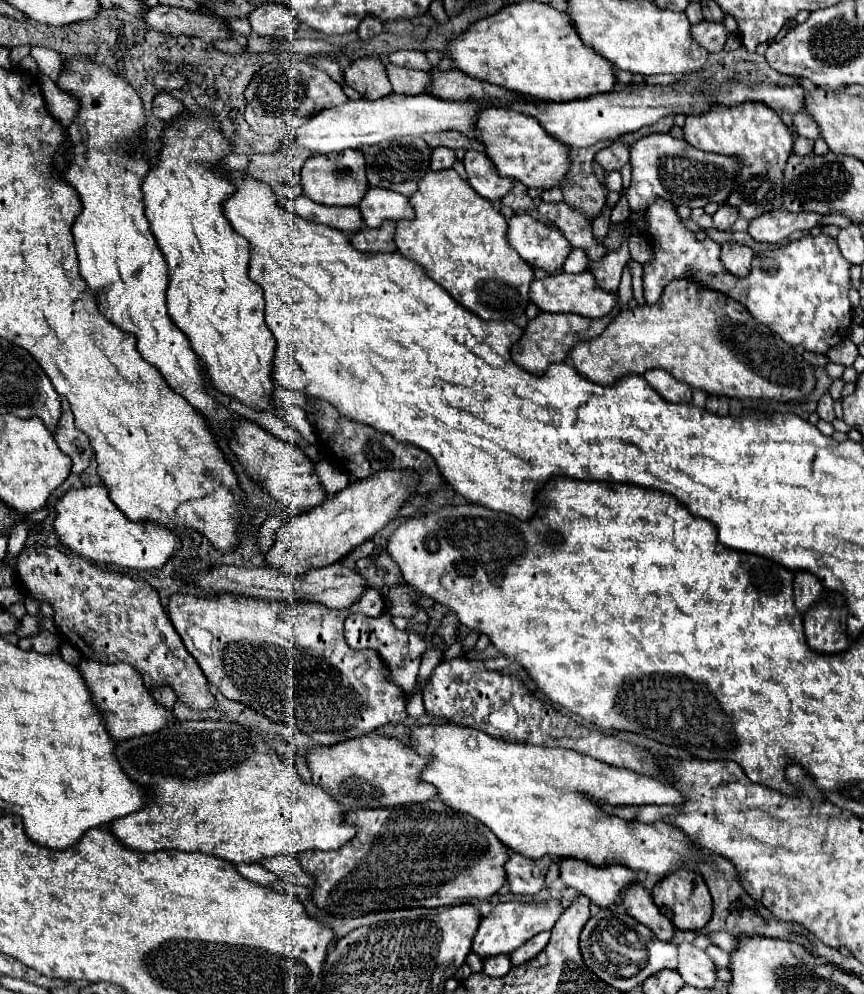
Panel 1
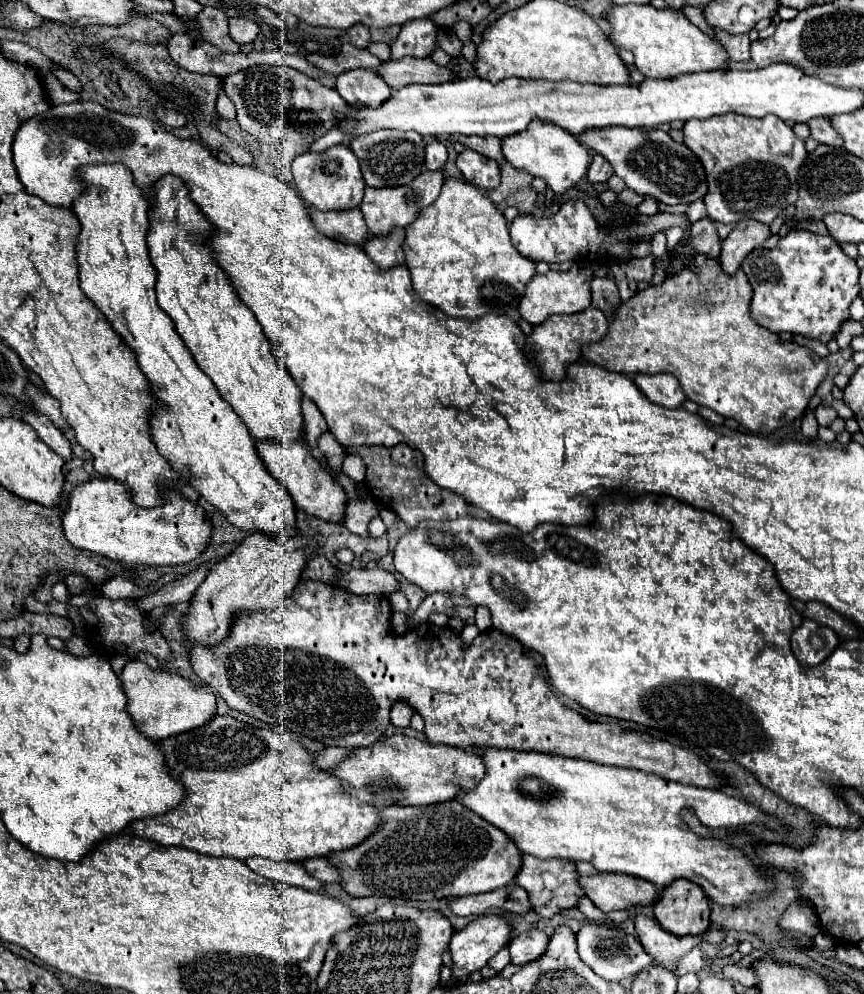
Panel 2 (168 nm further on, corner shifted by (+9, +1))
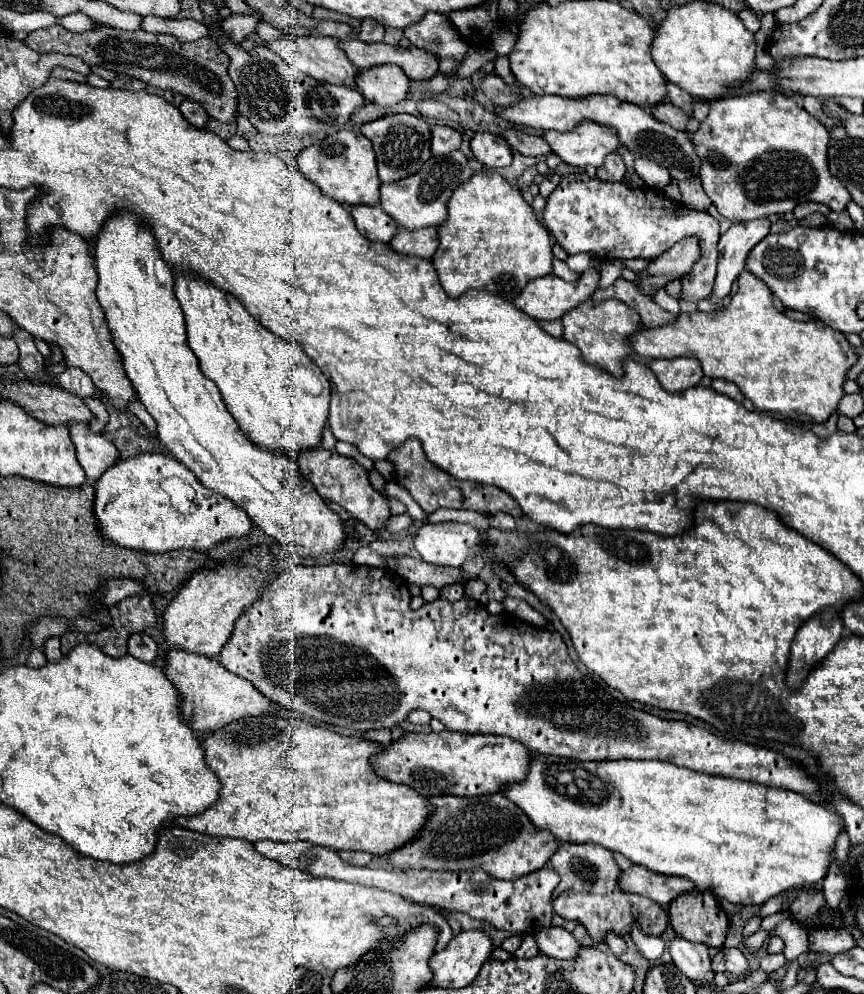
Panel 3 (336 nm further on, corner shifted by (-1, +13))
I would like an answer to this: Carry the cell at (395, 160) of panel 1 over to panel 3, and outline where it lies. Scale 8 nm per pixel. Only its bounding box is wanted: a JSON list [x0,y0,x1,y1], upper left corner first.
[360,114,430,182]

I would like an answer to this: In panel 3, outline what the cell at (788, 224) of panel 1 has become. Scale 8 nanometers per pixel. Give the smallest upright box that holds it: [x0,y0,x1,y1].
[712,218,770,302]

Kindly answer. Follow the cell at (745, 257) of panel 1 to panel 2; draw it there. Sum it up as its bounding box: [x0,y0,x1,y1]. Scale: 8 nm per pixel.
[584,260,828,435]

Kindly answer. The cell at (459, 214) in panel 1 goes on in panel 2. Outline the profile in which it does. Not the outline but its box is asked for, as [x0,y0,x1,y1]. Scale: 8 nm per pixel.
[406,178,536,320]

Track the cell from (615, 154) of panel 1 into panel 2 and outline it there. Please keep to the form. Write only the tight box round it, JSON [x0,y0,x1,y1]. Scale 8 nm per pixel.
[586,154,614,184]

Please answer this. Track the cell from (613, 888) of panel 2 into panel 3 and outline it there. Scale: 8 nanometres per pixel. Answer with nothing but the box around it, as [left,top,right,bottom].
[618,866,696,906]

